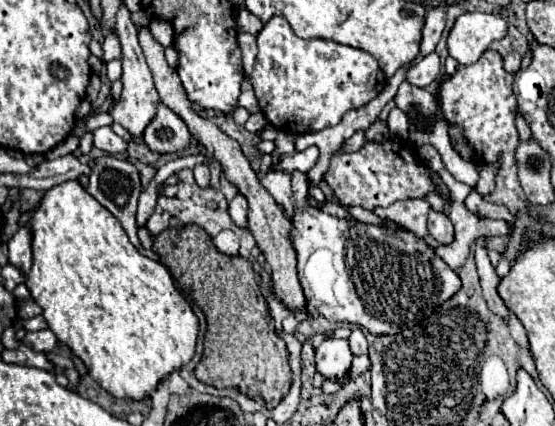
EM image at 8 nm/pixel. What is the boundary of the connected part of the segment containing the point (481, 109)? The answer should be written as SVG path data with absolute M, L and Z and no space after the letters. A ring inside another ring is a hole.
M486 50L476 64L460 66L460 70L450 76L440 86L440 110L450 124L458 124L464 128L466 138L476 148L476 160L480 162L496 162L502 154L502 166L496 174L496 190L486 198L494 204L504 204L510 212L524 210L528 200L518 182L514 152L518 146L518 132L514 126L516 116L516 96L512 92L514 76L502 68L502 56L494 50Z

